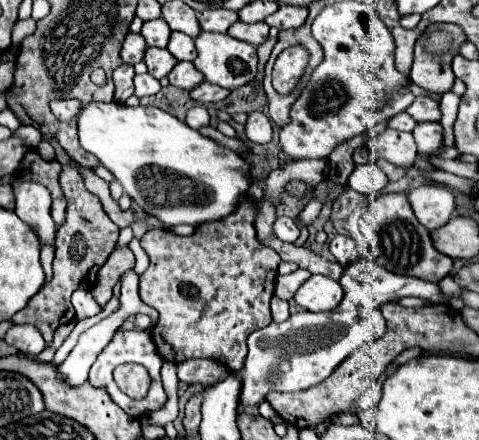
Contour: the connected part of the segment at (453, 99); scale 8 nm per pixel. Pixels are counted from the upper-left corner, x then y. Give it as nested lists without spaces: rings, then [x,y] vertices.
[[[446,92],[440,100],[440,110],[442,110],[440,124],[444,128],[446,146],[454,146],[454,122],[456,122],[456,114],[458,114],[458,104],[460,104],[460,96],[454,92]]]

